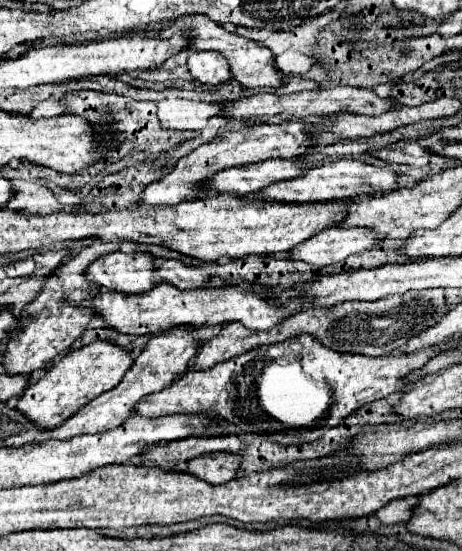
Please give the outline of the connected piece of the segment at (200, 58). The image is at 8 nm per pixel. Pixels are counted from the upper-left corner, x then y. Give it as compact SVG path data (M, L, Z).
M191 52L187 60L193 80L209 86L217 86L231 80L227 60L219 52Z

